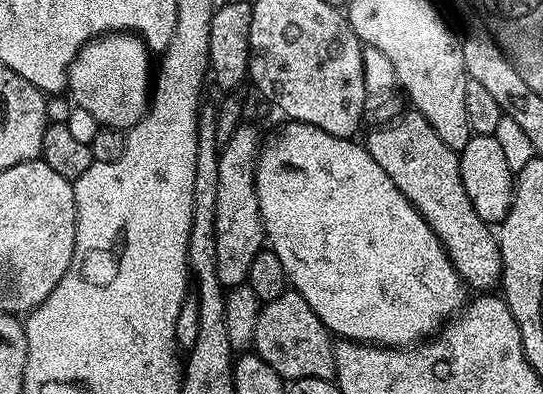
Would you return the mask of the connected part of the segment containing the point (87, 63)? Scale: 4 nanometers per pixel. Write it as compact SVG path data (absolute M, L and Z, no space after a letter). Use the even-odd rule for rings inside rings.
M107 34L86 43L75 56L66 72L67 92L75 103L84 109L103 128L112 131L126 131L144 117L150 101L152 83L152 61L150 52L141 40L133 34Z

